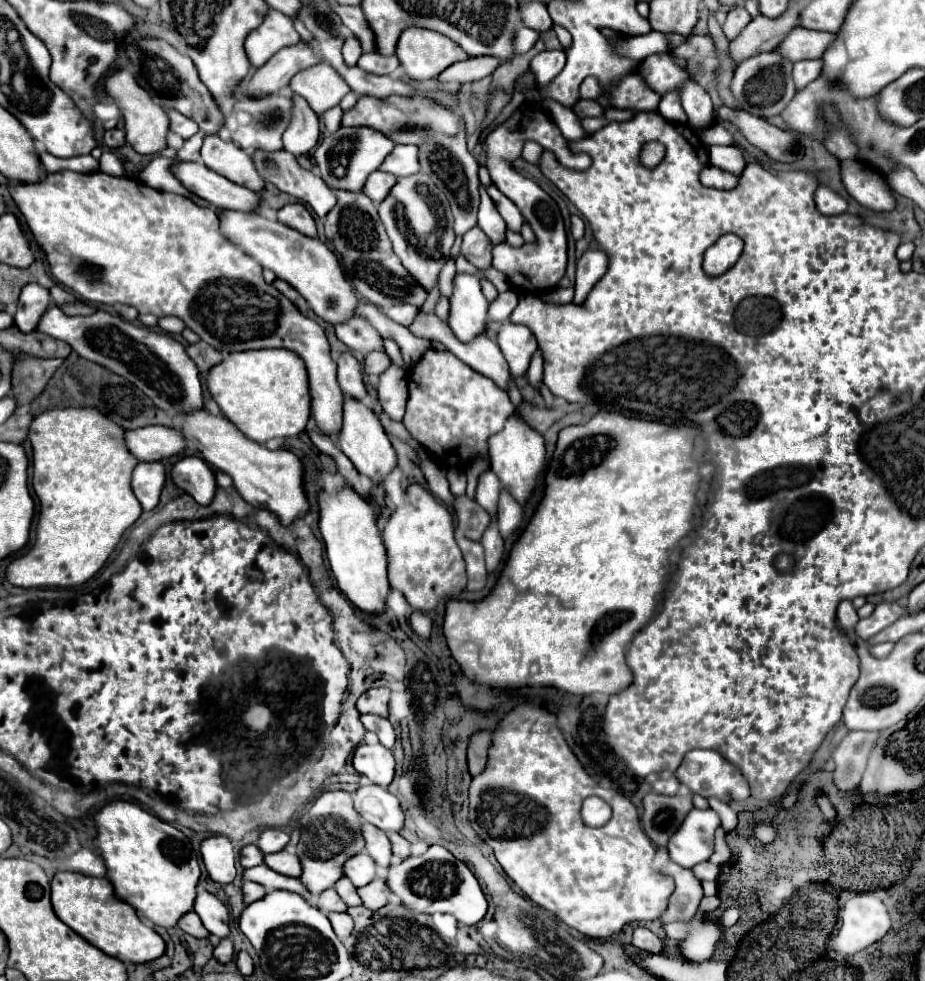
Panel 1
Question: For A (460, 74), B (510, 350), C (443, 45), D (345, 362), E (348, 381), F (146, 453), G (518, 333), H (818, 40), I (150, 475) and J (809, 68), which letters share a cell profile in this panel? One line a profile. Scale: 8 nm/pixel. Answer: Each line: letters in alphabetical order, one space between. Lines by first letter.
A
B G
C
D E
F
H
I
J

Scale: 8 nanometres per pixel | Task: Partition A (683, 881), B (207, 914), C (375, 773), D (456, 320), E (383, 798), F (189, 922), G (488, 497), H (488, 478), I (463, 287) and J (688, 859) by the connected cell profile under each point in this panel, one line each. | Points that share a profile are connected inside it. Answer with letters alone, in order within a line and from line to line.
A
B
C
D I
E
F
G H
J

